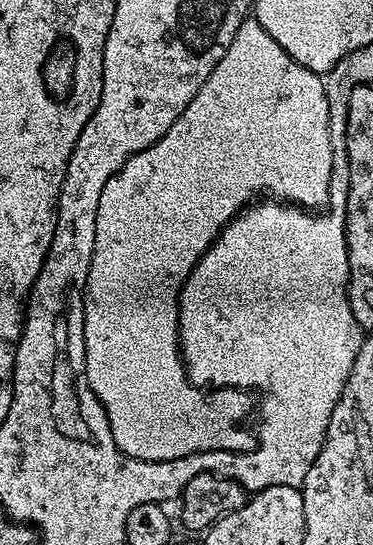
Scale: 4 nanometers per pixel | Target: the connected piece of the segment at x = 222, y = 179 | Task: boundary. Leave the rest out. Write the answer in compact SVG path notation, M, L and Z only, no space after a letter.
M246 17L239 24L231 44L223 52L223 60L215 64L211 76L199 88L195 100L183 108L183 112L163 132L155 144L143 148L135 156L103 184L103 192L99 195L99 212L95 216L95 248L91 256L91 268L87 272L87 284L85 285L85 315L83 316L83 340L85 341L85 375L91 392L99 400L99 404L105 410L105 415L111 428L113 445L116 449L125 453L128 458L138 458L140 462L162 462L163 460L179 460L192 454L206 454L212 450L230 450L232 454L240 454L254 449L255 434L252 429L244 430L241 427L241 413L244 410L254 409L250 395L243 390L221 388L216 391L217 399L213 399L212 393L206 392L202 387L193 385L185 373L185 363L181 361L181 344L179 341L179 299L181 297L181 285L185 278L195 268L197 261L205 254L214 240L217 239L221 229L250 200L256 199L264 190L273 190L277 186L276 197L289 204L296 204L302 208L321 208L329 201L329 184L335 175L333 164L333 149L331 148L331 136L329 135L329 101L325 91L325 79L316 74L314 70L297 62L287 51L268 34L263 24L257 22L256 17Z

